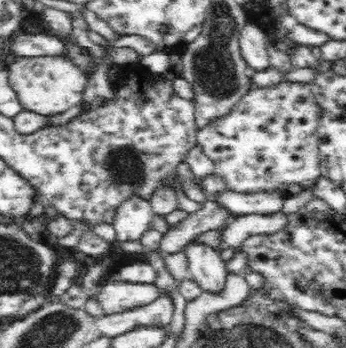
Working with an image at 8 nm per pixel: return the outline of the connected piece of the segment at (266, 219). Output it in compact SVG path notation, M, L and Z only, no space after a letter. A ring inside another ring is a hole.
M258 213L246 216L235 216L233 221L222 230L223 247L232 247L235 251L241 249L242 244L255 234L273 233L280 230L287 221L287 217L280 213L261 215Z

